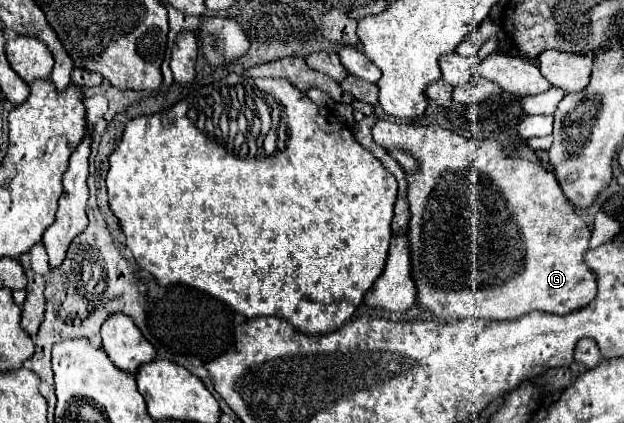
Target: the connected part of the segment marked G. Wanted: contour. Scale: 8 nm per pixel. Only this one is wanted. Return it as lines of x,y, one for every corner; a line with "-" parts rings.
380,120
372,128
372,138
388,154
392,150
406,150
416,160
414,172
406,172
404,168
402,168
402,172
404,172
404,178
408,182
406,198
408,198
408,206
410,206
410,220
408,220
408,230
406,230
408,248
410,248
410,262
412,262
410,274
412,274
412,280
416,284
418,304
424,312
436,316
440,322
456,322
456,320
474,318
474,316
484,318
484,320
510,322
510,320
518,320
520,316
524,316
532,310
542,310
542,312
550,312
550,314
570,314
576,308
586,306
596,296
596,278
594,278
592,270
586,268
586,264
582,260
584,252
588,250
590,230
588,230
586,222
574,212
570,202
564,198
564,194
562,194
562,190
560,190
560,186
550,170
546,170
546,168
542,168
526,158
504,154
504,146
496,138
482,138
482,140
464,138
464,136
458,136
458,134
438,126
438,124
416,126
416,124
408,124
408,122

